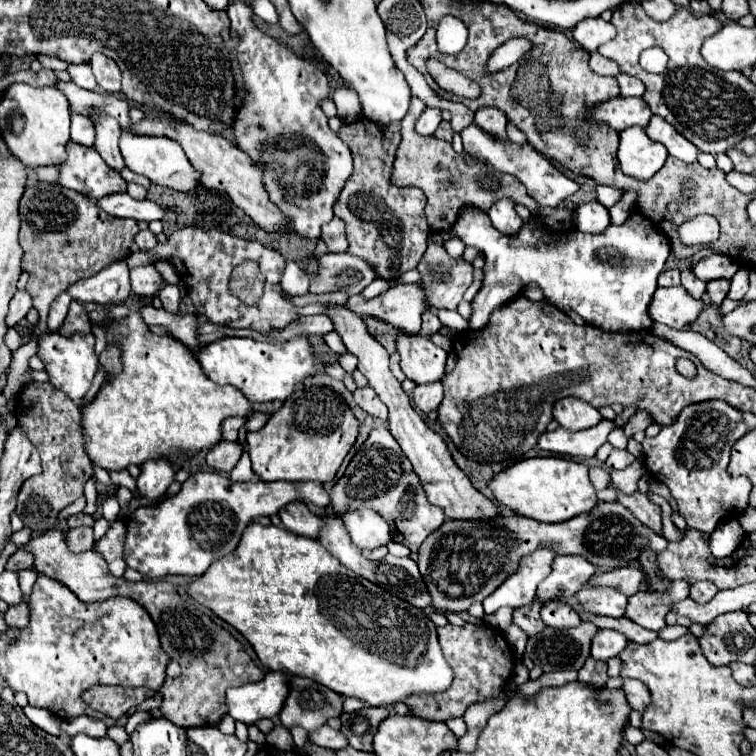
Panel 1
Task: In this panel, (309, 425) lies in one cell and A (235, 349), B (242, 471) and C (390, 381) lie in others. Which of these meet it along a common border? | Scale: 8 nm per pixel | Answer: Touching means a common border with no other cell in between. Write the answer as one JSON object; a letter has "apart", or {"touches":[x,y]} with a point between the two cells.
{"A":{"touches":[300,382]},"B":{"touches":[249,454]},"C":"apart"}

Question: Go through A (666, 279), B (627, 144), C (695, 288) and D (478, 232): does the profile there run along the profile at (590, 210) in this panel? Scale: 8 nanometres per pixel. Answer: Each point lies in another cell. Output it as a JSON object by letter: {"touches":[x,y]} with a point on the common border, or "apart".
{"A":"apart","B":"apart","C":"apart","D":{"touches":[590,232]}}

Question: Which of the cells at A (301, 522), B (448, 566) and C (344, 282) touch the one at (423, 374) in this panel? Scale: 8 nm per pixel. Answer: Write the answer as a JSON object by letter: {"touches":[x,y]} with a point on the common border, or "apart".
{"A":"apart","B":"apart","C":"apart"}

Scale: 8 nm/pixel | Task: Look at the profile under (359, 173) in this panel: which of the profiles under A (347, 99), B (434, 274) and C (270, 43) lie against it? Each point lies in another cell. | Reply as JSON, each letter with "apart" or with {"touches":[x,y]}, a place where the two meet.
{"A":{"touches":[352,122]},"B":{"touches":[422,254]},"C":{"touches":[349,175]}}

